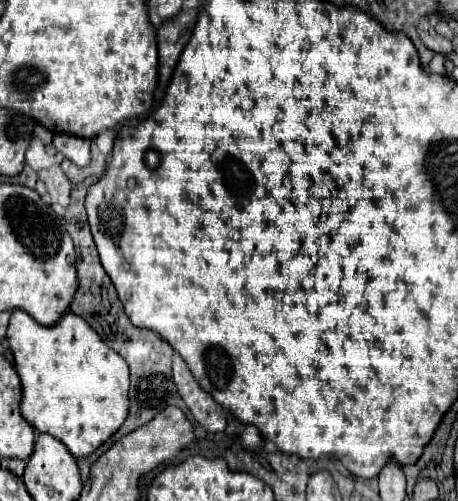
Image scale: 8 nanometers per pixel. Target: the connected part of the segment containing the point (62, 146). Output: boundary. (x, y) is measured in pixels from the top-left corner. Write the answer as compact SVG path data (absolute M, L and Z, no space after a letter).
M55 133L55 148L76 166L86 166L90 162L90 142L69 133Z

